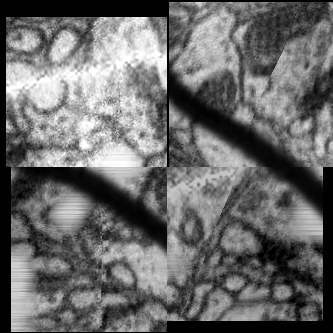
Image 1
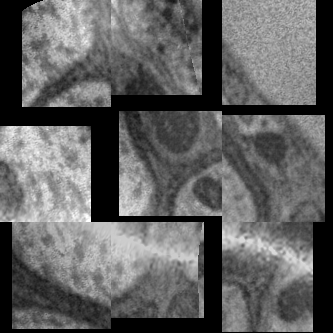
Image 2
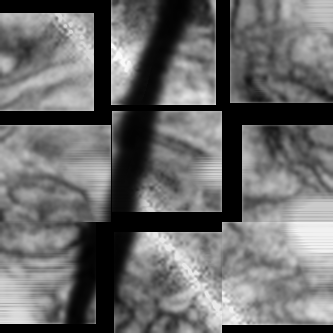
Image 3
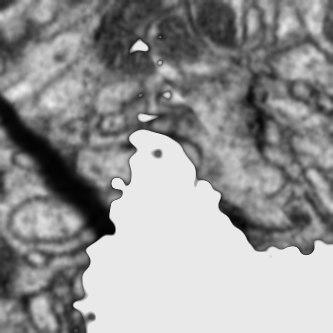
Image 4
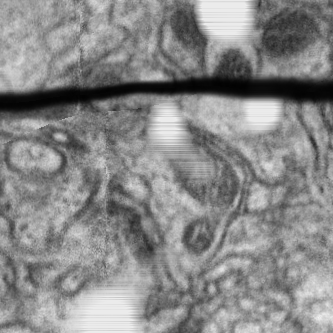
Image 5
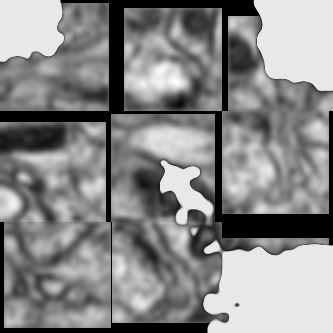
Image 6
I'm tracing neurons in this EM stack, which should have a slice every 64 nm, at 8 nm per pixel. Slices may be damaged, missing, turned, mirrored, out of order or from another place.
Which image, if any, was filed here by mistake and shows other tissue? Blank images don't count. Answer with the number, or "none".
2

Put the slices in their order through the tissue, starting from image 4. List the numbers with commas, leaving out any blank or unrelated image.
4, 3, 6, 5, 1

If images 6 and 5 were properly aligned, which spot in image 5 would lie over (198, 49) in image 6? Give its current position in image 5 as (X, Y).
(191, 65)

